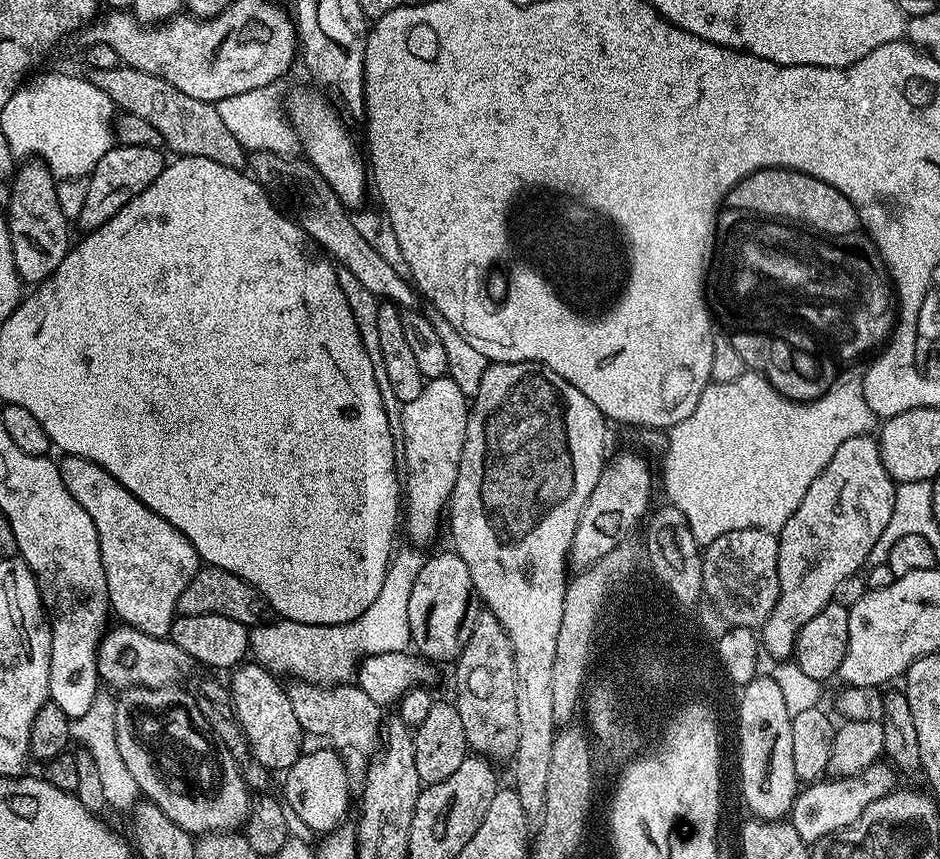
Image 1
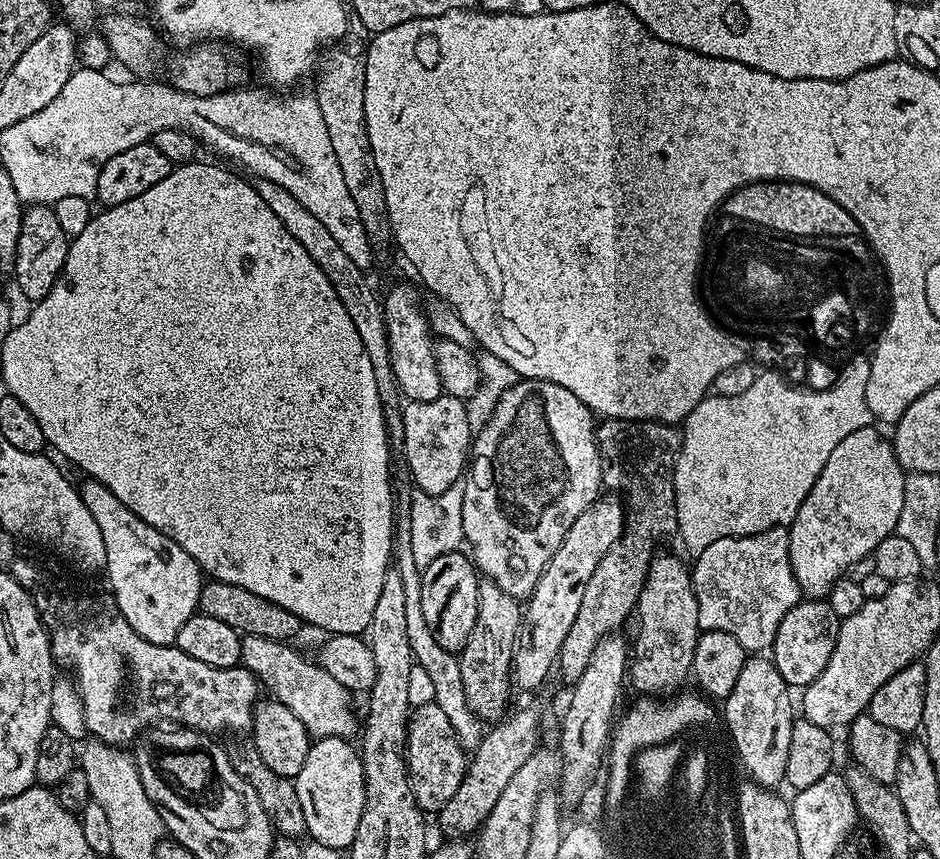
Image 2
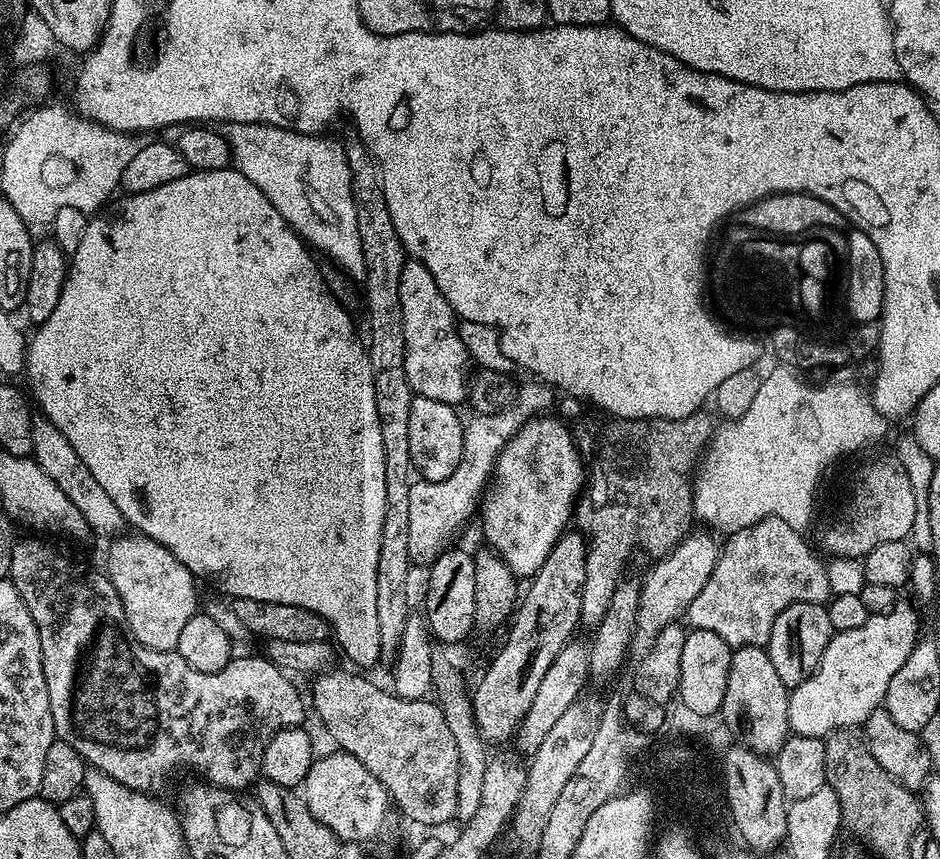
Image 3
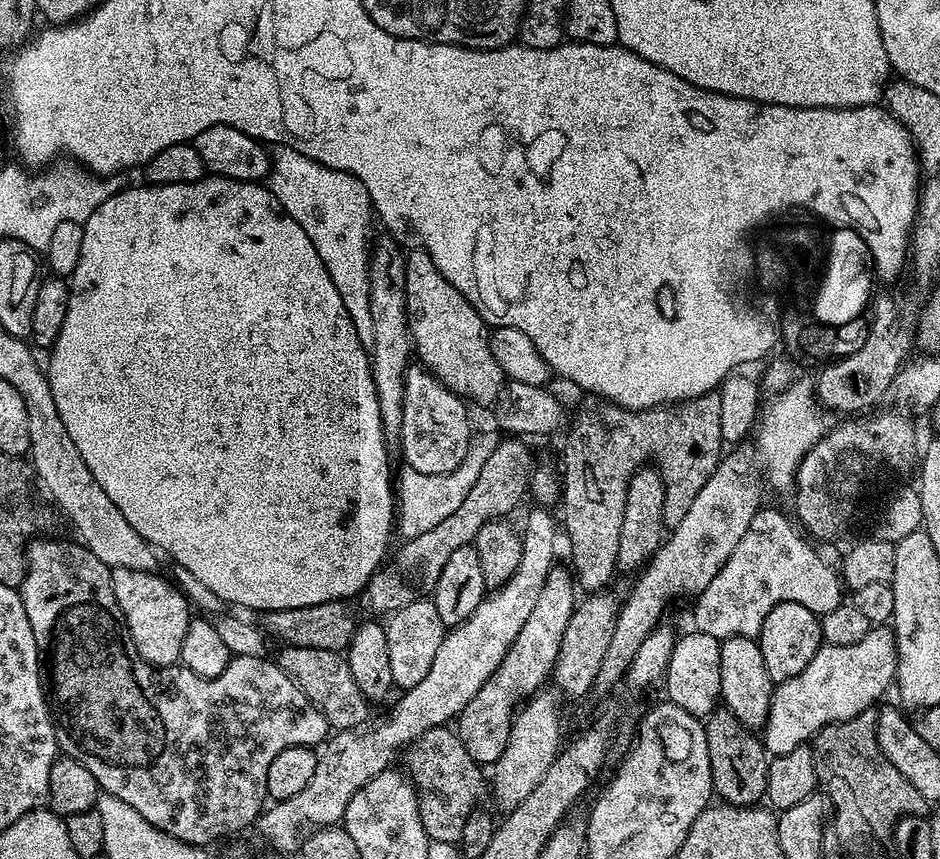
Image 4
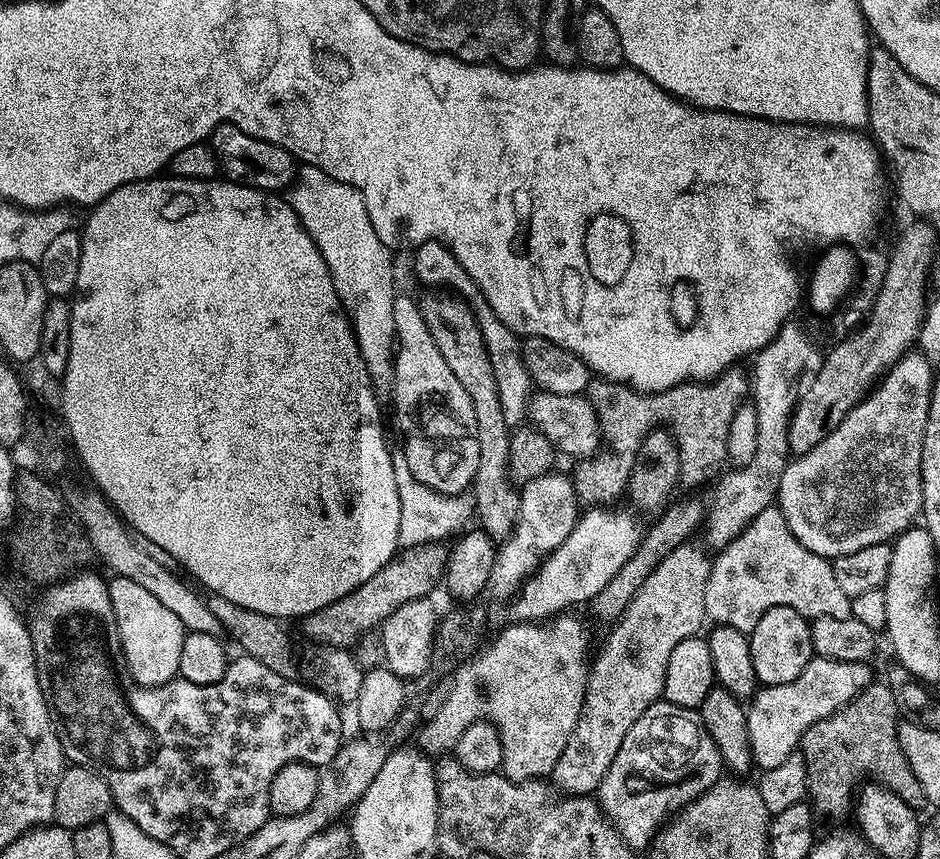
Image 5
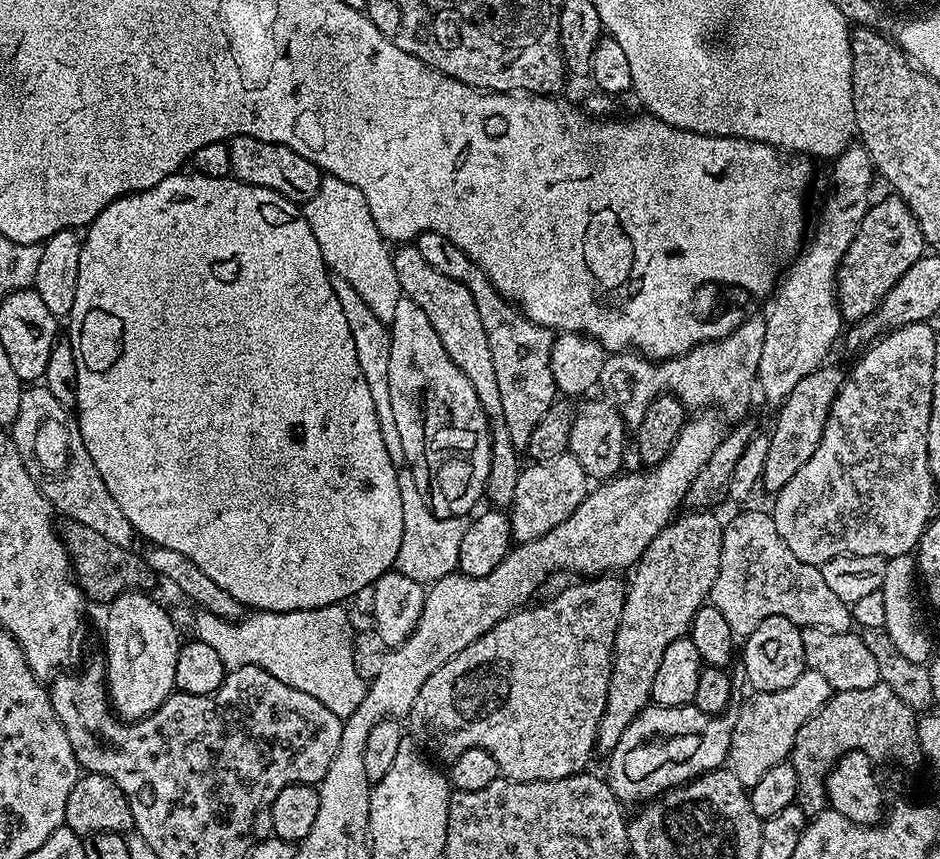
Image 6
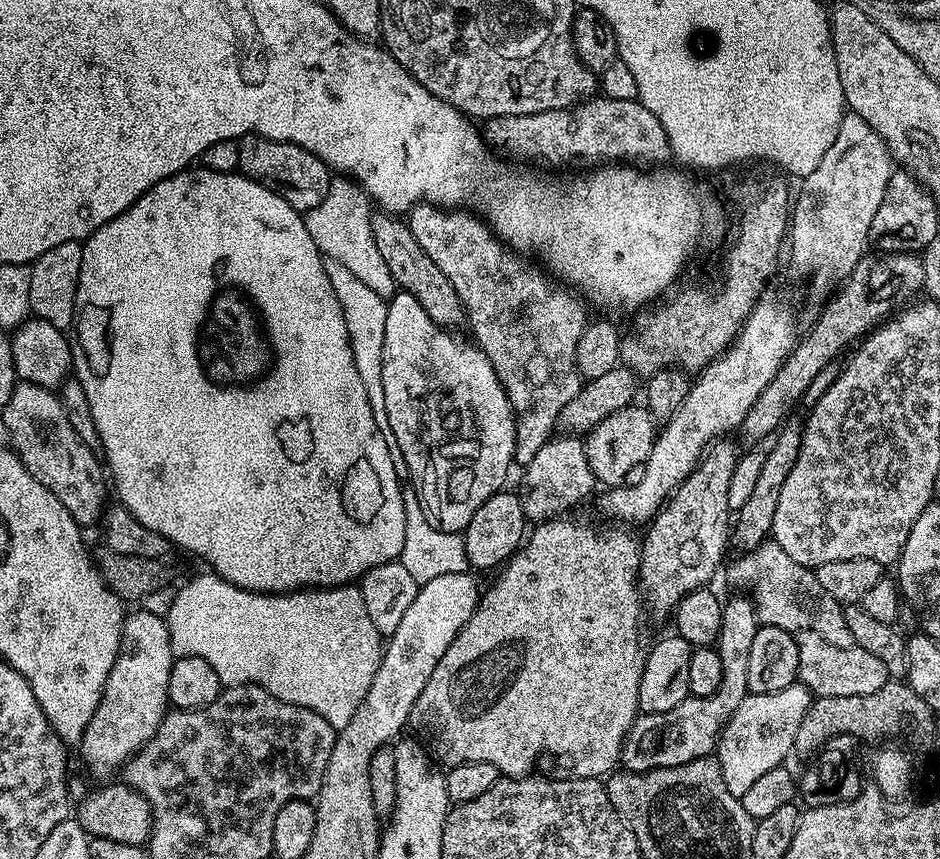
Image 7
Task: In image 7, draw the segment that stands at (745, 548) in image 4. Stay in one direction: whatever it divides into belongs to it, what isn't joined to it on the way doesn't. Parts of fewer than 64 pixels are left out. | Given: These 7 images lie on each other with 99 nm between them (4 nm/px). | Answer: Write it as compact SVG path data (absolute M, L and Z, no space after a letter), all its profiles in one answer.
M774 542L762 543L752 552L735 558L737 560L732 565L727 565L728 580L736 590L747 590L750 593L750 599L756 605L756 619L761 625L778 626L793 634L814 630L814 634L822 634L822 638L826 638L826 642L833 646L853 647L855 640L846 626L845 605L822 587L813 569L794 562L794 558L790 558L790 554L786 554L786 550Z

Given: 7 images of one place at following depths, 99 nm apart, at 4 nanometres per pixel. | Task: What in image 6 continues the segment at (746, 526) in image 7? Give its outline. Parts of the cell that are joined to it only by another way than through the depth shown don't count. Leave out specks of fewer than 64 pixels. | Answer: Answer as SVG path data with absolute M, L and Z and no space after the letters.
M821 366L816 371L810 373L790 394L784 399L784 403L779 405L776 416L776 425L768 436L770 450L766 450L766 466L760 479L760 488L775 494L810 462L814 450L818 450L818 442L822 442L822 430L826 430L826 418L832 409L834 398L838 390L844 385L845 373L839 372L836 368Z

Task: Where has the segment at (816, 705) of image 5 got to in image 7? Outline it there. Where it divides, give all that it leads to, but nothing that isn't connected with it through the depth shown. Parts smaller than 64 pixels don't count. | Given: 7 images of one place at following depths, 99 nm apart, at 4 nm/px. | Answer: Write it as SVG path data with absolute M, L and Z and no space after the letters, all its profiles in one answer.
M799 682L786 686L786 690L774 690L774 694L758 694L753 692L748 695L734 710L734 714L726 722L726 726L720 731L720 738L716 741L715 758L720 764L722 778L726 782L726 790L730 794L741 796L746 794L746 790L761 775L770 770L781 767L784 760L793 751L792 743L794 734L798 734L798 725L802 723L802 718L806 718L806 710L813 702L813 695L808 688Z

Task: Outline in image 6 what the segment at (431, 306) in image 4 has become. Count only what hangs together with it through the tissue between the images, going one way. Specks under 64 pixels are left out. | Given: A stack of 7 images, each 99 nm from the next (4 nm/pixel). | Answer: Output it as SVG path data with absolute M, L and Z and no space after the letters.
M423 232L414 241L414 247L434 266L450 278L462 282L476 299L478 310L482 314L482 327L486 329L486 339L490 342L490 354L494 354L494 374L498 378L498 390L502 393L502 410L510 438L517 450L527 449L530 434L542 414L558 399L554 374L550 370L550 350L554 339L553 329L530 322L524 313L501 296L485 274L454 242L442 238L437 232Z

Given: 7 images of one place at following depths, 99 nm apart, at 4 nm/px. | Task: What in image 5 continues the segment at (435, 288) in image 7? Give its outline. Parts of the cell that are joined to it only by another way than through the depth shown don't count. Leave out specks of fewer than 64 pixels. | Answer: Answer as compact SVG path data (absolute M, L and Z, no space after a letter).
M428 290L424 297L419 297L420 313L434 338L434 346L438 346L446 366L450 366L454 378L462 382L466 394L474 402L474 418L478 421L478 450L480 461L476 476L472 479L470 489L475 503L475 519L480 519L479 527L491 540L502 542L514 530L518 522L518 506L520 505L520 493L517 485L508 471L510 462L510 425L506 422L506 414L502 414L502 398L498 398L498 384L494 382L494 366L490 362L490 354L486 350L486 338L482 338L482 330L478 326L478 318L472 312L472 306L467 300L463 300L456 293L447 290Z

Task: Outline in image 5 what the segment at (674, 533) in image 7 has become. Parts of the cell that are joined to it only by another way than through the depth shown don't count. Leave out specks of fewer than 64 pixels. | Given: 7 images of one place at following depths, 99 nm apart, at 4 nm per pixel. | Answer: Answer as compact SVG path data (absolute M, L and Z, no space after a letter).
M693 544L678 546L658 562L624 613L611 625L612 633L605 638L600 653L595 653L580 717L550 777L561 793L592 796L599 789L610 762L614 762L622 741L630 734L630 726L663 697L666 665L674 646L697 635L706 624L704 595L712 560L703 547L695 548Z

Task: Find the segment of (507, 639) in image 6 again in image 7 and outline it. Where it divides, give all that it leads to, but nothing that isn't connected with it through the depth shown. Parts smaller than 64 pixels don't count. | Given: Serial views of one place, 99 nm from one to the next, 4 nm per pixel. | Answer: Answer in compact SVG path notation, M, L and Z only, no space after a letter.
M557 518L554 520L545 520L537 523L536 528L527 533L526 539L516 549L515 556L503 565L495 573L496 581L489 588L483 589L480 597L480 605L476 607L475 614L470 618L470 622L466 622L466 626L456 635L454 642L450 642L450 650L446 650L446 654L442 654L442 658L438 662L438 666L434 666L434 674L430 674L430 682L426 682L426 686L422 686L422 694L418 694L418 702L414 702L412 713L408 719L408 728L413 732L415 739L419 740L429 753L441 765L451 766L453 764L465 764L466 762L490 762L490 766L494 766L500 771L501 777L519 778L529 775L533 771L532 768L539 762L540 756L548 755L548 768L553 777L557 780L594 780L604 778L609 775L620 764L620 752L624 748L624 739L627 738L629 730L632 729L632 723L636 720L640 712L640 703L638 702L638 690L640 689L640 675L644 669L644 657L646 655L645 645L640 645L640 604L642 608L642 589L638 583L640 579L640 545L641 541L635 536L635 531L629 530L624 526L612 526L616 528L595 528L592 524L583 524L580 520L568 520L572 518Z

